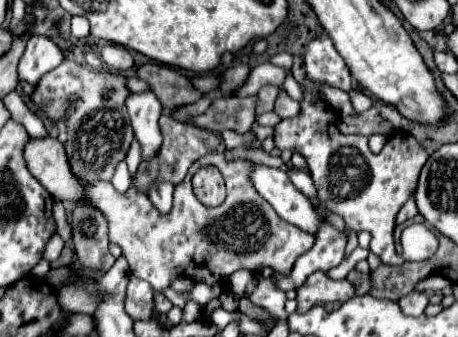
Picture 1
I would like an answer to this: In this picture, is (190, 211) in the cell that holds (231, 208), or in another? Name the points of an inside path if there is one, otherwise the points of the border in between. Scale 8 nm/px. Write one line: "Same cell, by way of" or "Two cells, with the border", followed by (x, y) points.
Same cell, by way of (225, 208)

